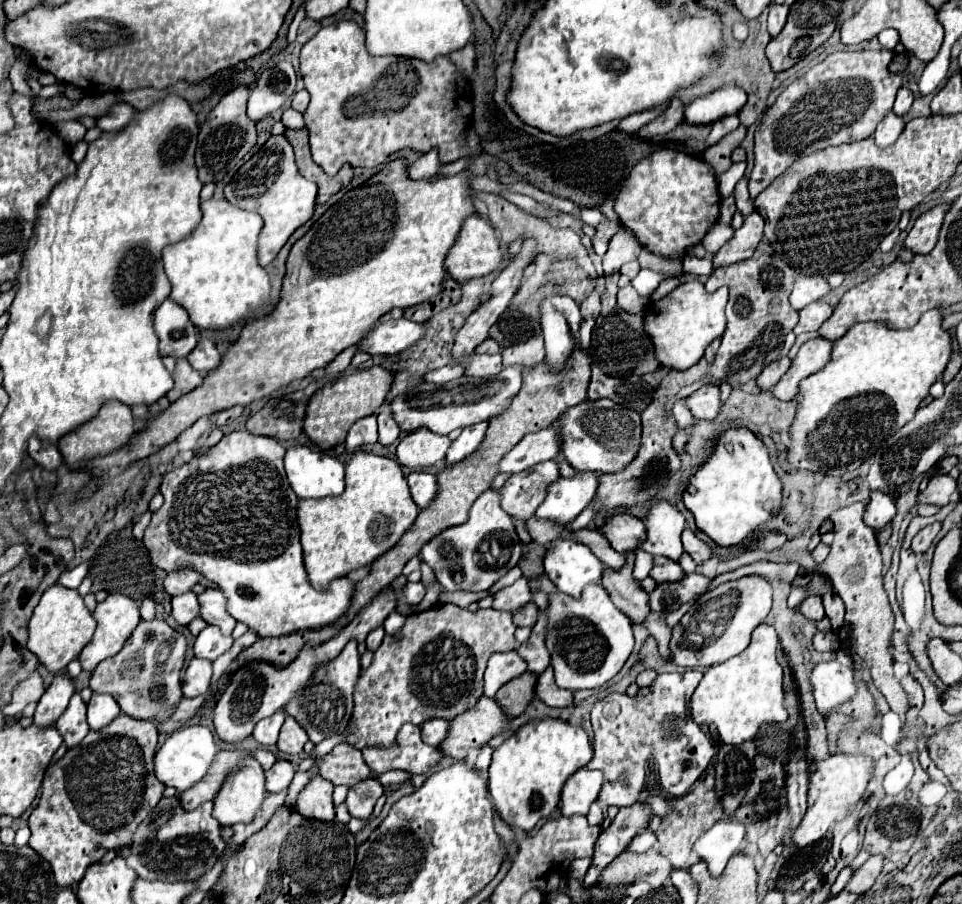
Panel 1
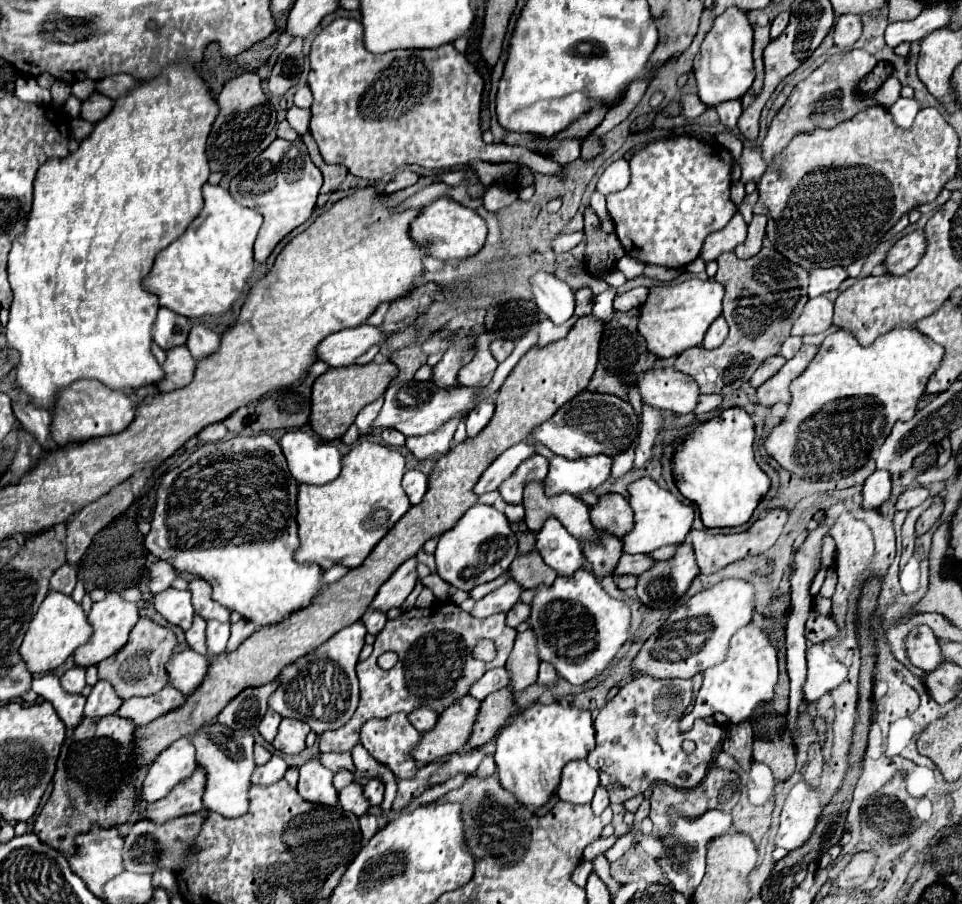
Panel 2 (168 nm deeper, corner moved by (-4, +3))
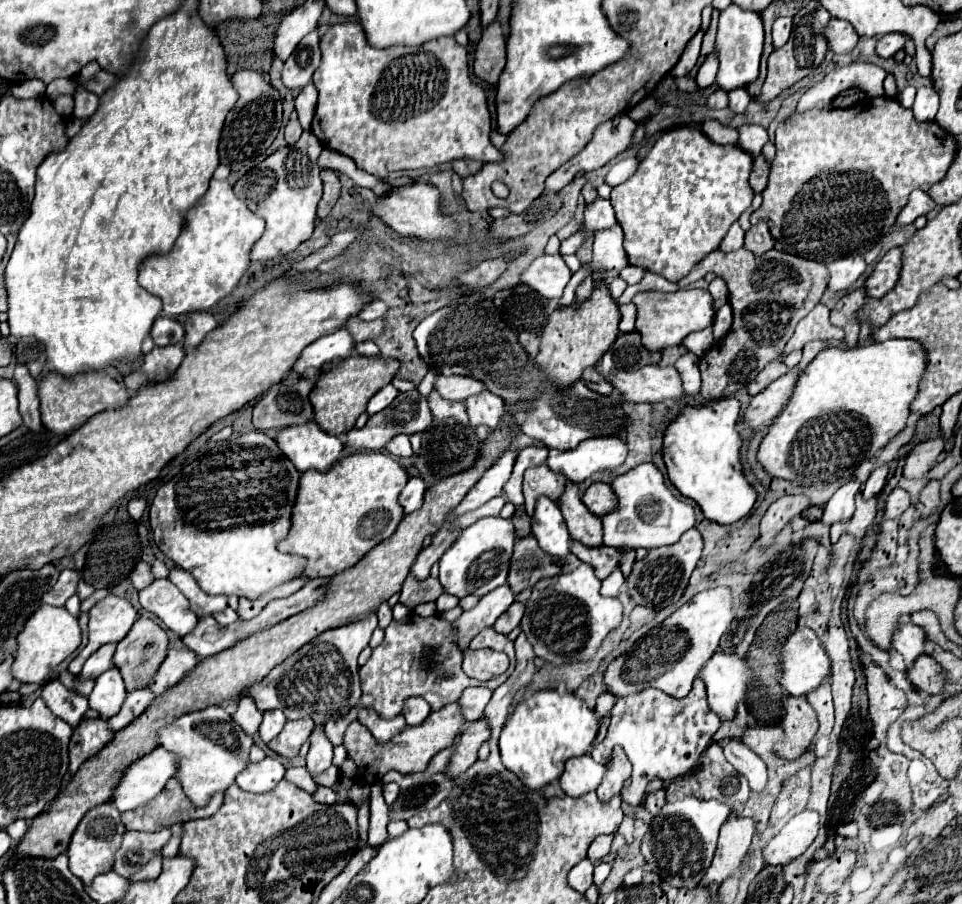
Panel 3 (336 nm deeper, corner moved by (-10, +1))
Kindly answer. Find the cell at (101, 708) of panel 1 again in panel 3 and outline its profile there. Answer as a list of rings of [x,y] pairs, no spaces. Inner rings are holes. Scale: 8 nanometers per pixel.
[[[111,668],[95,680],[95,688],[89,694],[89,706],[97,710],[103,718],[111,718],[121,710],[125,696],[127,692],[123,678],[117,668]]]

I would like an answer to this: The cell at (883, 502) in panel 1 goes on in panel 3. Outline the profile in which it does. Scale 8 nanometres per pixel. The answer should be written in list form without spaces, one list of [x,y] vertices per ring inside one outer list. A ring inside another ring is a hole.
[[[879,466],[879,468],[875,468],[871,472],[871,476],[869,476],[869,480],[867,480],[865,488],[863,488],[863,500],[871,500],[871,498],[875,498],[883,490],[887,472],[889,472],[887,466]]]

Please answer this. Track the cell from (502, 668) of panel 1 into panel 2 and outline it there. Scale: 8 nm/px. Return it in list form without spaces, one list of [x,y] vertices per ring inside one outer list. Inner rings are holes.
[[[493,668],[487,670],[475,684],[471,684],[469,688],[469,696],[473,696],[475,700],[485,700],[491,692],[497,692],[501,688],[505,688],[509,684],[509,674],[505,668]]]

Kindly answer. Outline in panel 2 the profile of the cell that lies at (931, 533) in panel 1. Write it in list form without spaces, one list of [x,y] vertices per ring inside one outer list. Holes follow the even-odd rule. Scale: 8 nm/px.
[[[935,496],[933,498],[933,504],[917,520],[917,536],[925,534],[937,522],[937,518],[941,516],[941,510],[943,510],[943,498],[941,496]]]

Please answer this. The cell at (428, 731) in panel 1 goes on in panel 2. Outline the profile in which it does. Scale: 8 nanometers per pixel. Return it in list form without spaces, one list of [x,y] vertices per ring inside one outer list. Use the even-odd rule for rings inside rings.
[[[421,706],[421,708],[415,708],[411,714],[409,714],[409,720],[411,724],[419,730],[419,732],[427,732],[435,726],[437,722],[437,712],[433,712],[431,708],[427,706]]]

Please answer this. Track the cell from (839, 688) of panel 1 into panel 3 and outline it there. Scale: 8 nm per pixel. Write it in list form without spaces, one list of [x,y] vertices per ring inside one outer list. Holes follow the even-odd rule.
[[[797,628],[781,650],[781,686],[791,696],[807,696],[831,674],[833,660],[811,628]]]

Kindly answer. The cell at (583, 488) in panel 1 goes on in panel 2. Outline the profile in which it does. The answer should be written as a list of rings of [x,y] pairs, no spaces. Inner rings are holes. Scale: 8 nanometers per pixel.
[[[605,454],[579,456],[575,460],[553,456],[549,460],[549,474],[545,478],[545,492],[549,496],[569,492],[579,496],[581,492],[597,488],[611,474],[613,458]]]

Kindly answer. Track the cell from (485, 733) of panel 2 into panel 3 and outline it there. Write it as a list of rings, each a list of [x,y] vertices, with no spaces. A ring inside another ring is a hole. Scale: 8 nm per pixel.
[[[481,718],[477,722],[469,722],[451,756],[449,774],[459,776],[469,766],[473,766],[477,762],[477,752],[485,740],[489,740],[489,724],[485,722],[485,718]]]

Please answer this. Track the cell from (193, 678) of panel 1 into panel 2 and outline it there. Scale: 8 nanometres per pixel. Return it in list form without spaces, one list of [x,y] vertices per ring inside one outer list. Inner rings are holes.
[[[187,648],[179,654],[173,654],[167,664],[167,676],[169,676],[169,684],[173,688],[177,688],[179,692],[193,692],[195,686],[199,686],[203,682],[203,676],[207,674],[207,656]]]

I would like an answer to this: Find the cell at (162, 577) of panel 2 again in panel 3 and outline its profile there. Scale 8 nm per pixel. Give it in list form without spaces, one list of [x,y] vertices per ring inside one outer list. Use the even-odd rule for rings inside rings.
[[[139,562],[135,566],[135,570],[131,572],[131,582],[137,590],[143,590],[145,586],[149,586],[149,582],[153,582],[155,576],[153,576],[153,570],[151,570],[151,564],[147,562]]]

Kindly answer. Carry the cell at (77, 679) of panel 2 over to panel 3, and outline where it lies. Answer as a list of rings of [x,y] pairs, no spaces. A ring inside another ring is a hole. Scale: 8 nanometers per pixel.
[[[103,646],[99,648],[95,654],[89,656],[89,660],[85,662],[81,674],[77,676],[79,680],[95,680],[97,676],[101,676],[105,670],[109,670],[113,666],[113,652],[115,652],[115,646]]]

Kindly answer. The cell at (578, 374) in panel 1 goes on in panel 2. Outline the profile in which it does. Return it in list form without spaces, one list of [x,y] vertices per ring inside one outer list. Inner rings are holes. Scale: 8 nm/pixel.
[[[583,316],[575,322],[569,334],[557,342],[551,342],[543,348],[533,346],[511,370],[505,384],[497,394],[497,410],[493,420],[483,428],[475,438],[467,438],[465,442],[451,448],[445,456],[441,456],[431,474],[429,488],[419,506],[411,506],[405,516],[395,524],[383,540],[371,550],[365,562],[359,568],[351,568],[341,580],[327,584],[313,598],[307,608],[301,608],[281,620],[281,624],[263,626],[253,632],[245,642],[241,642],[233,652],[221,652],[219,656],[209,656],[209,670],[201,686],[197,686],[191,694],[185,696],[185,704],[159,716],[151,724],[135,728],[135,760],[133,766],[141,768],[151,764],[159,752],[171,746],[177,738],[191,736],[193,730],[199,730],[203,722],[215,720],[219,712],[245,688],[263,686],[273,682],[281,668],[299,656],[315,650],[319,644],[329,640],[341,628],[361,620],[381,584],[409,558],[417,554],[417,550],[435,534],[443,534],[453,528],[455,522],[477,502],[473,494],[473,486],[479,476],[487,470],[487,466],[509,446],[529,438],[533,428],[551,418],[557,408],[569,402],[575,394],[585,390],[589,384],[597,360],[599,360],[599,344],[603,334],[603,320]]]

